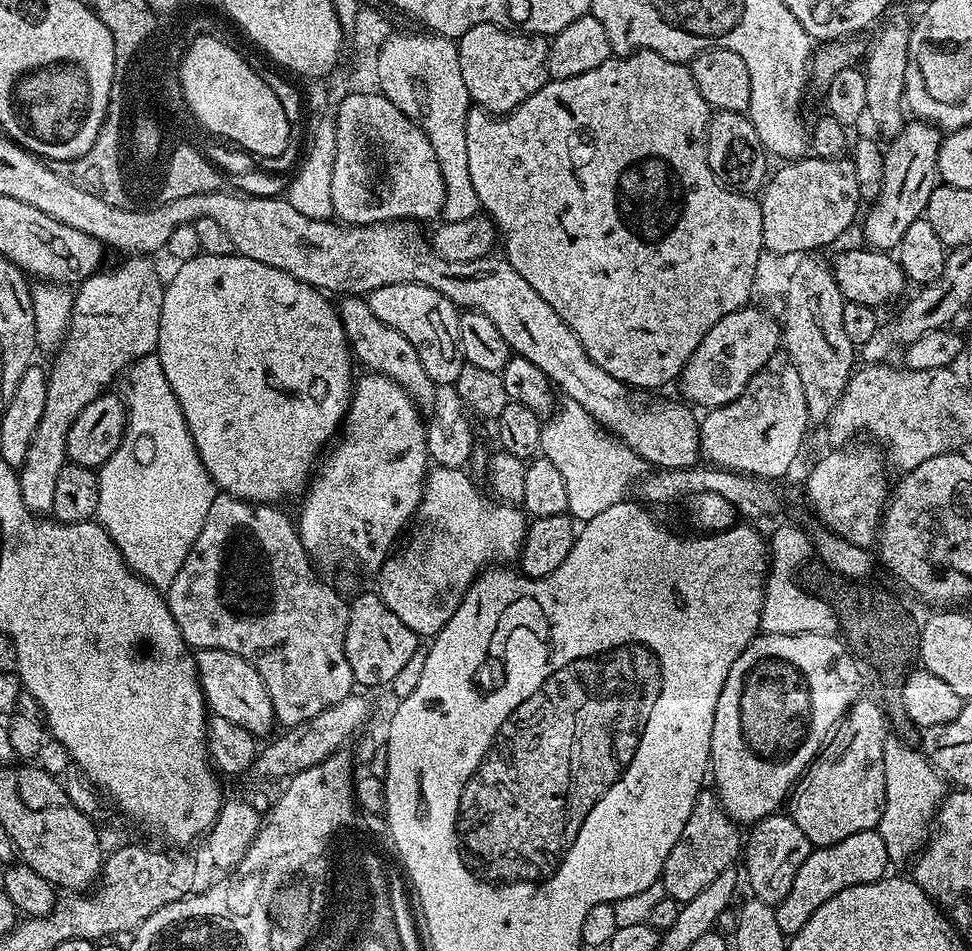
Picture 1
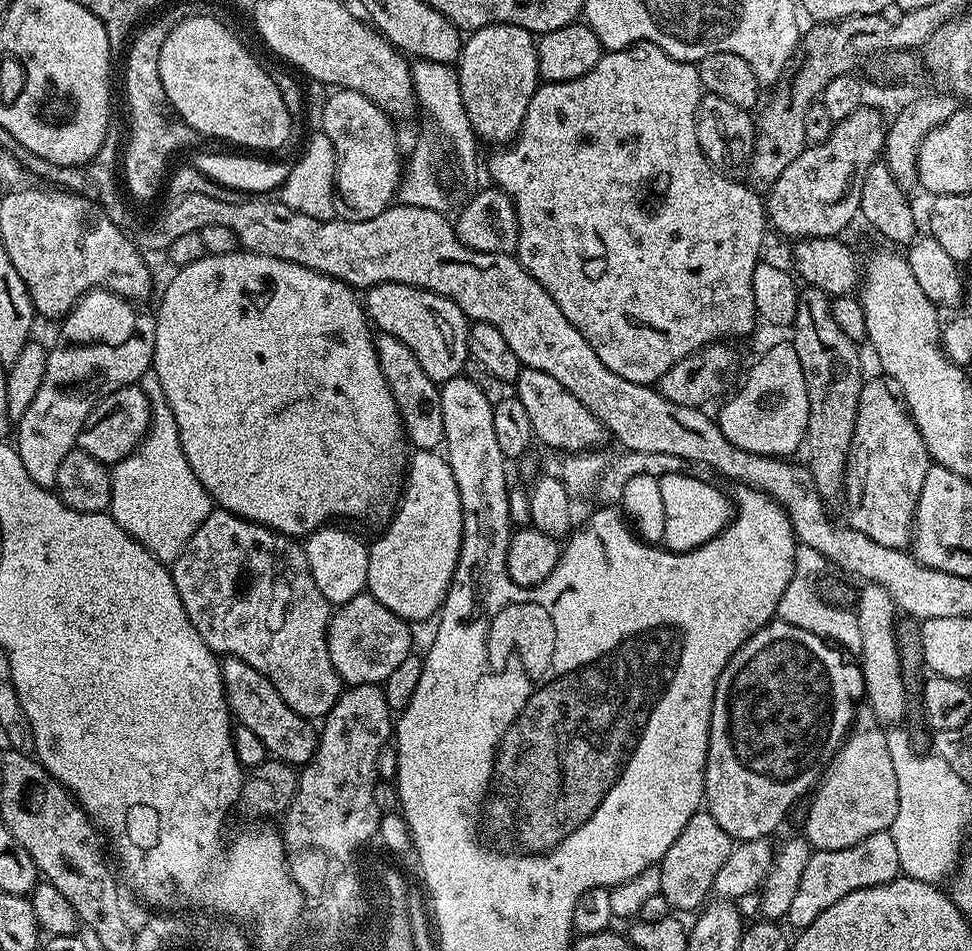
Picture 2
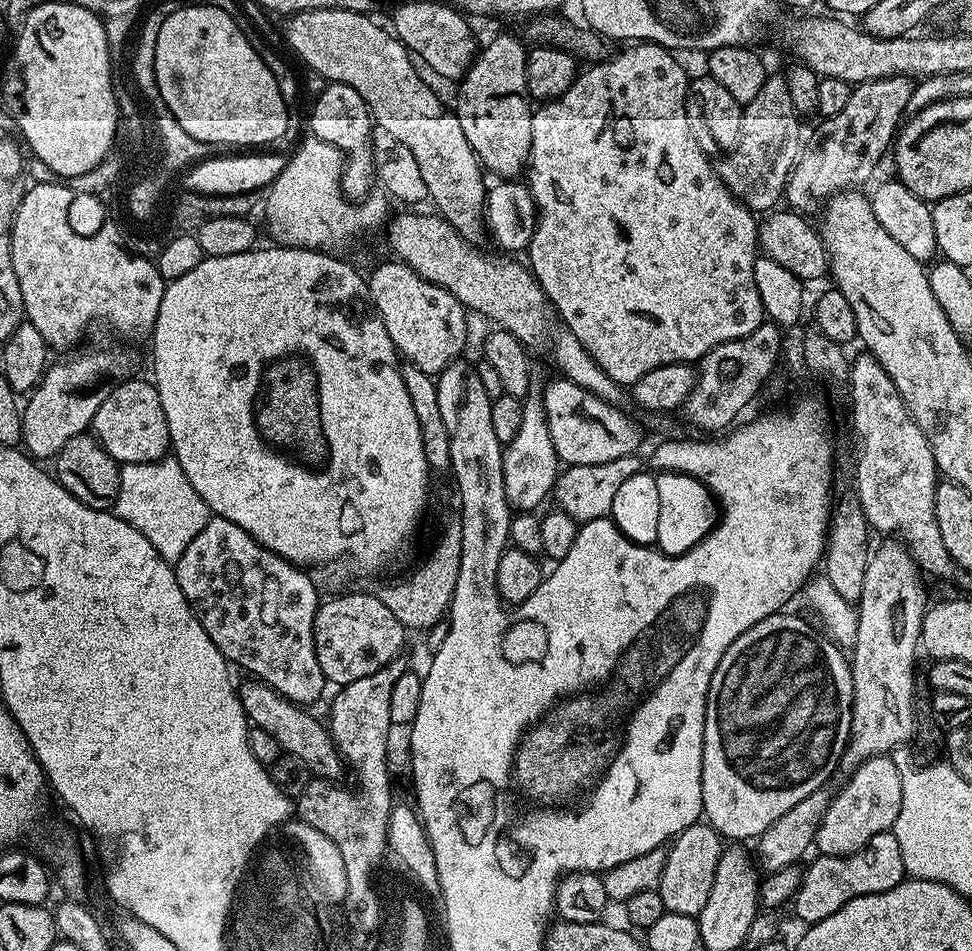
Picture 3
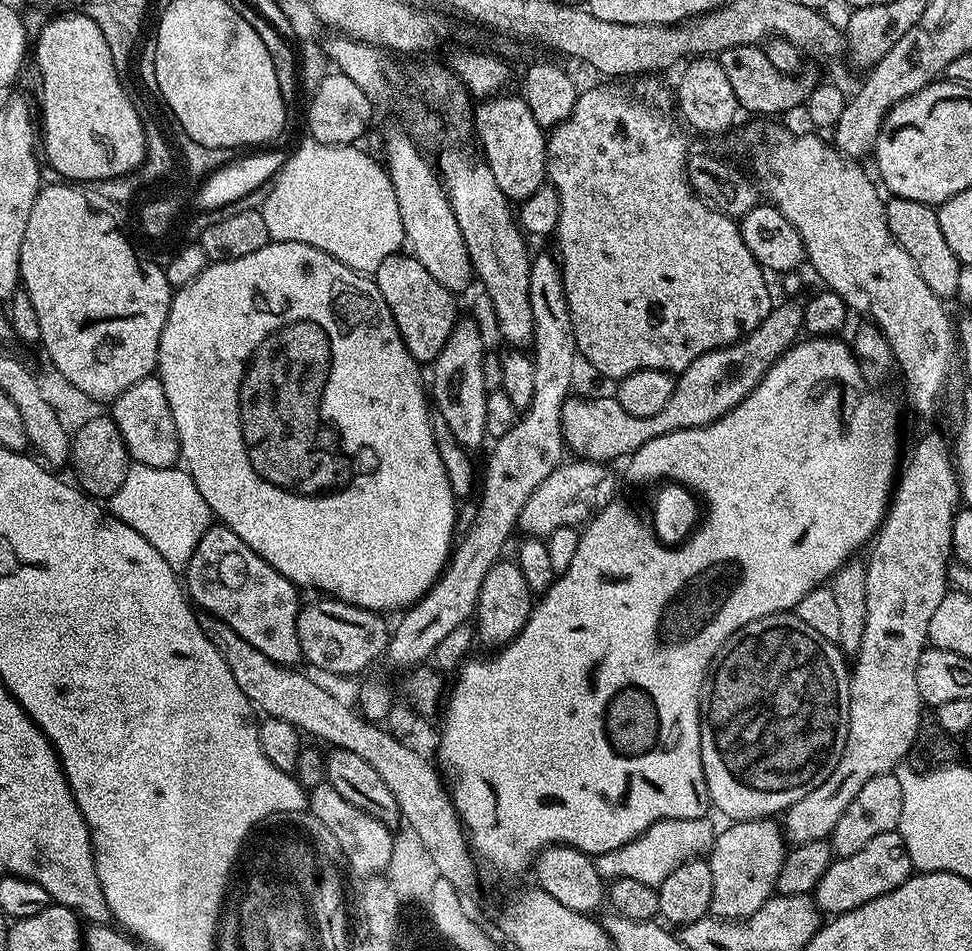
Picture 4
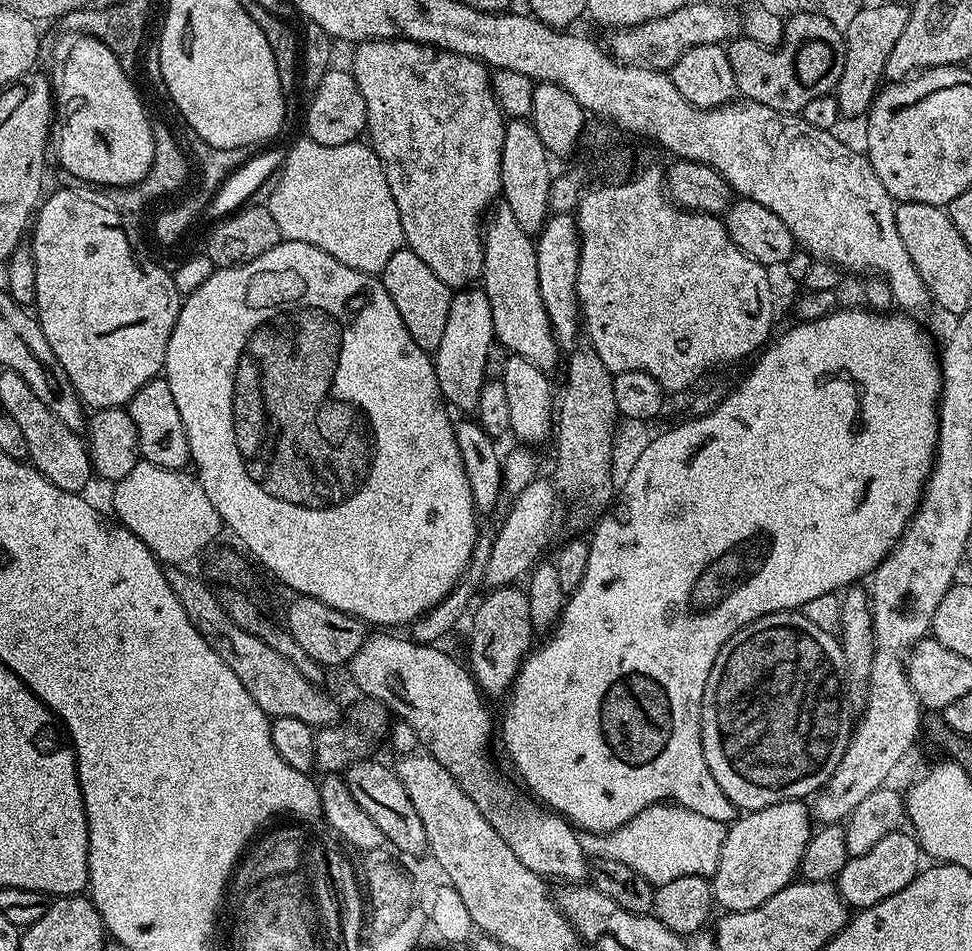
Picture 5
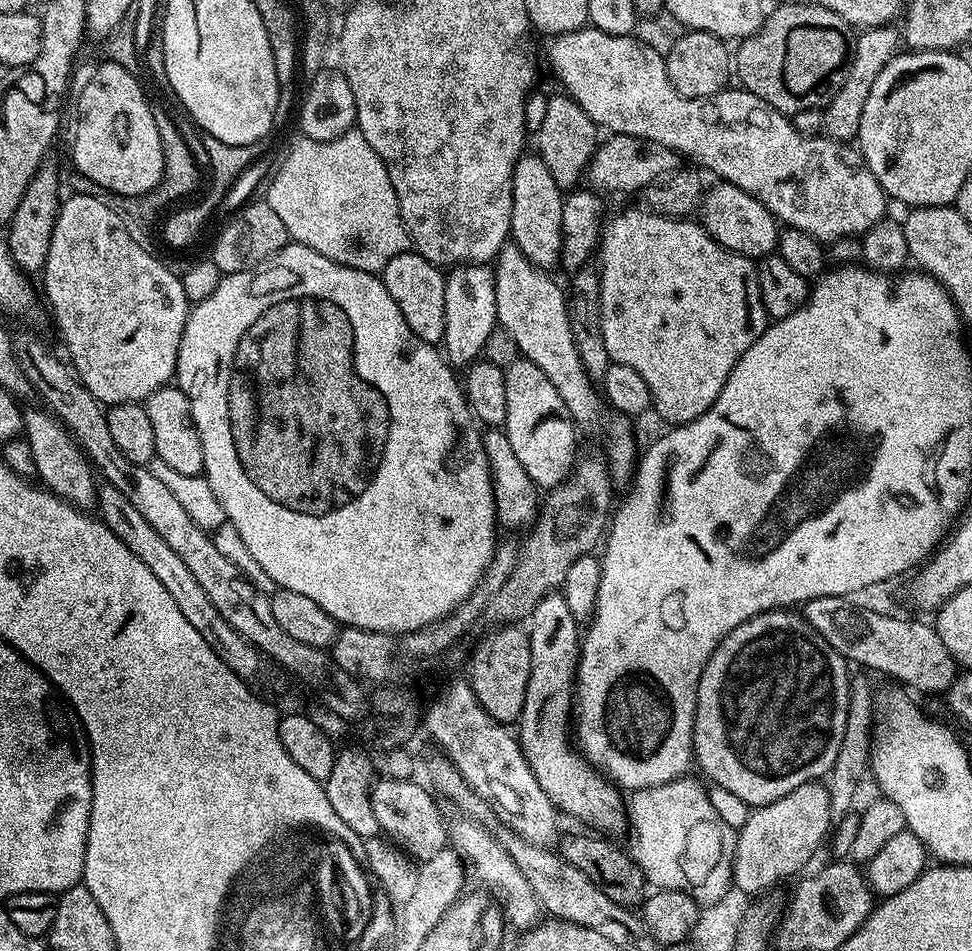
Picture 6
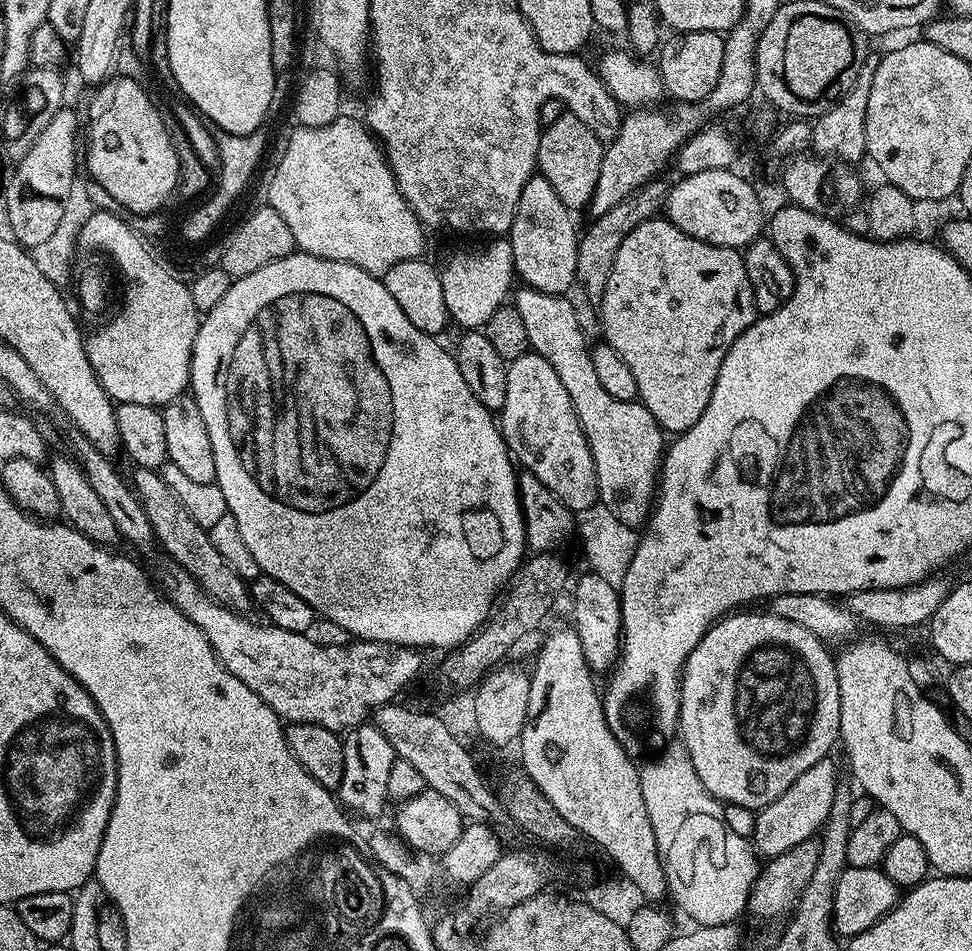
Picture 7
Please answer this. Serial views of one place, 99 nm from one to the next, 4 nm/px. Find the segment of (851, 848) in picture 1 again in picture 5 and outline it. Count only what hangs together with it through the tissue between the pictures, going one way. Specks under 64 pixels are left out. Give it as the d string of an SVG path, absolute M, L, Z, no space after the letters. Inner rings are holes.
M897 830L886 834L886 838L881 838L867 854L849 856L834 883L849 909L869 908L890 898L890 894L898 894L898 890L906 890L922 870L920 860L922 853L915 835L908 830Z

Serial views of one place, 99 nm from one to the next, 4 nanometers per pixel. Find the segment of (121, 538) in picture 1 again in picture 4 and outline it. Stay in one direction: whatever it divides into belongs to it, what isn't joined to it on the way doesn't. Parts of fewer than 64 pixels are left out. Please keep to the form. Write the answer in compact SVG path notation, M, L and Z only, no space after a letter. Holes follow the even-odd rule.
M137 467L126 474L126 482L110 498L111 515L126 526L138 530L170 567L183 569L194 554L202 534L213 527L214 517L206 498L194 486L191 476L179 467L145 468Z

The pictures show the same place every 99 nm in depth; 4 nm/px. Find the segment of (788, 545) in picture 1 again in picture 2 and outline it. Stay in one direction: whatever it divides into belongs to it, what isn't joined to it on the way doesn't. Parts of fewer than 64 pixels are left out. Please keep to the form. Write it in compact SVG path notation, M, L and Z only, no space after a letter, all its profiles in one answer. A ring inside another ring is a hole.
M805 544L797 545L795 568L776 606L777 617L799 629L810 630L816 636L835 642L849 655L858 656L862 650L862 634L855 611L846 606L826 603L820 596L819 583L827 575L826 570L828 563L822 554Z

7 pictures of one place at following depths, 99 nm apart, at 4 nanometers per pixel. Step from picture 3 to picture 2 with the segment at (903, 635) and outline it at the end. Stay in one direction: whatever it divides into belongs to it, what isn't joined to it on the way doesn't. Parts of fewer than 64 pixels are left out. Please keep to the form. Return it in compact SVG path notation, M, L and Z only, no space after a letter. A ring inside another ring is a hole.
M865 583L854 604L859 629L862 634L862 650L859 656L860 671L864 673L864 695L866 704L880 721L888 726L896 726L904 720L906 697L902 686L900 659L896 645L896 622L898 609L890 594L882 586Z

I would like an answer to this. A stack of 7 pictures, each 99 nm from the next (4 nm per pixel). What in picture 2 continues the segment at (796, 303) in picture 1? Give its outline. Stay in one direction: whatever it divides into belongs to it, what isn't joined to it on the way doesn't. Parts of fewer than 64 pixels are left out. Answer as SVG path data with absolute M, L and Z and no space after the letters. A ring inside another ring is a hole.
M822 288L799 289L797 316L790 325L790 342L802 364L809 398L809 421L801 440L799 455L812 476L818 494L825 505L839 501L848 467L848 450L854 438L854 422L858 414L858 398L866 379L860 369L857 341L846 338L838 322L834 322L832 302Z

